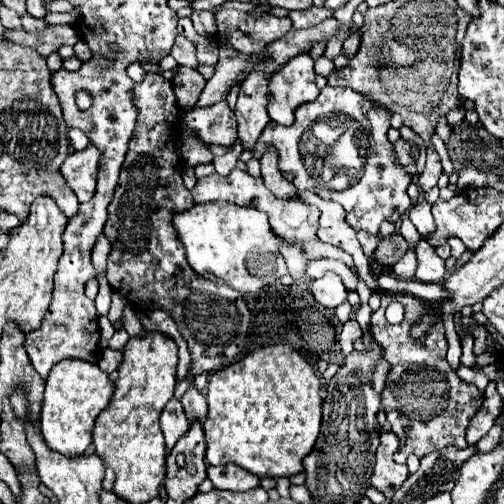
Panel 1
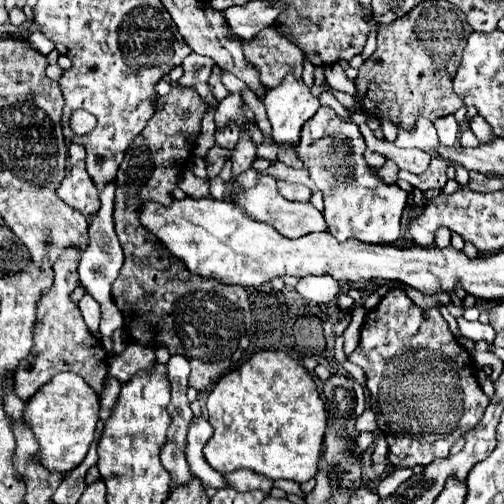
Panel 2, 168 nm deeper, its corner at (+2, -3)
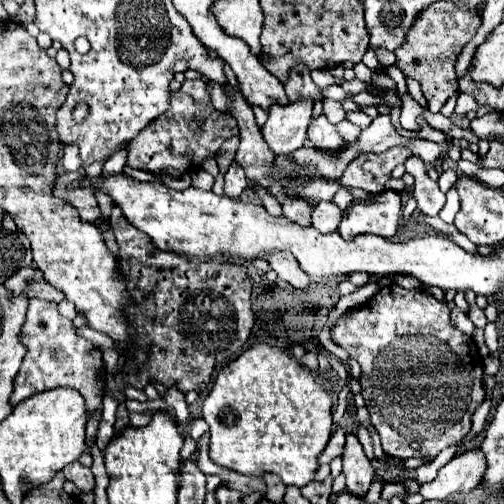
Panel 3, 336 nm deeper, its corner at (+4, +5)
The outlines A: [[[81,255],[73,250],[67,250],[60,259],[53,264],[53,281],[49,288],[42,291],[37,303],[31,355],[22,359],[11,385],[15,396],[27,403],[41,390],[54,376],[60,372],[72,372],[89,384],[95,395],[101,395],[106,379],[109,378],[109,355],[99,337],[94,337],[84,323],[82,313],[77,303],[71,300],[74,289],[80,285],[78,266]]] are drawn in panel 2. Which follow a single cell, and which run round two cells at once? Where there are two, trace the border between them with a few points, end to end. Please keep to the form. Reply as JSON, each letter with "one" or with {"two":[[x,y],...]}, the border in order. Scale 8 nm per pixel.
{"A":"one"}

